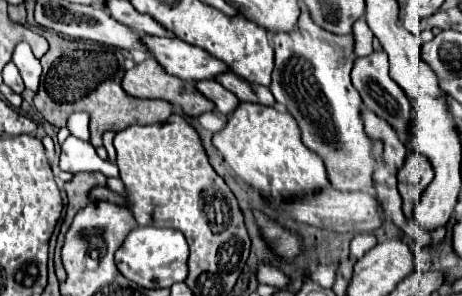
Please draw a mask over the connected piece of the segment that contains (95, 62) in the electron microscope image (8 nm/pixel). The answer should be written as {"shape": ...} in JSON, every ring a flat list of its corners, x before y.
{"shape":[[40,31,48,43,48,53,40,59,44,73,40,89,34,97,34,107,52,125,66,125,66,117,74,111,90,113,90,143,102,145,104,131,122,131,130,125,162,123,172,115,172,105,160,99,130,97,120,81,124,77,124,55,116,47,100,45,94,41,70,41,54,31]]}

